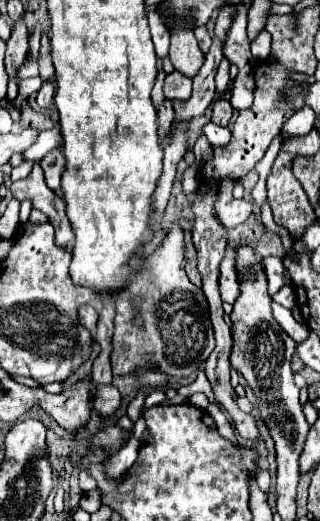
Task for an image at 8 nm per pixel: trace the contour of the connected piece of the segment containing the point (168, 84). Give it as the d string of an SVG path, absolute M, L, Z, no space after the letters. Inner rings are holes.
M173 71L171 75L165 77L163 91L165 91L167 99L179 99L179 101L183 101L183 99L191 97L191 79L185 77L185 75L181 75L179 71Z

